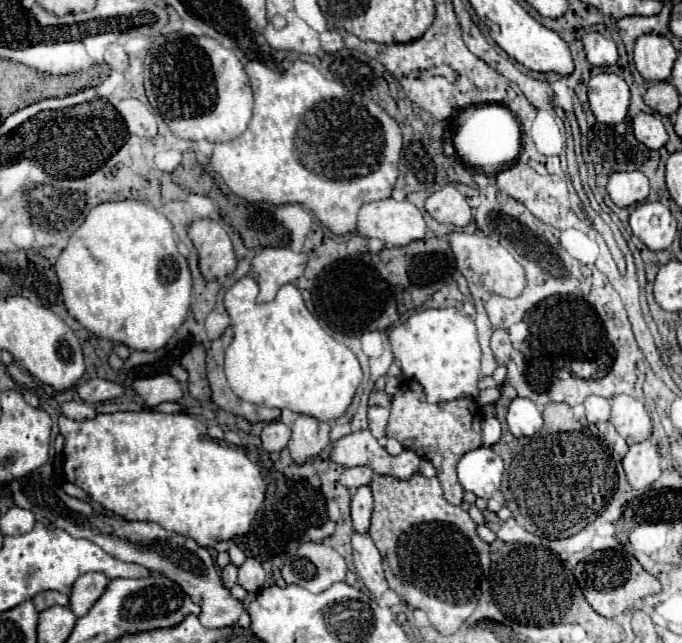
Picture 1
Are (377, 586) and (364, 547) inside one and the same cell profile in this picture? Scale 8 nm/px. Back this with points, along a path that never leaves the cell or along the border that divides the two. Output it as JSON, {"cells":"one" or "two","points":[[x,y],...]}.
{"cells":"one","points":[[375,585]]}

